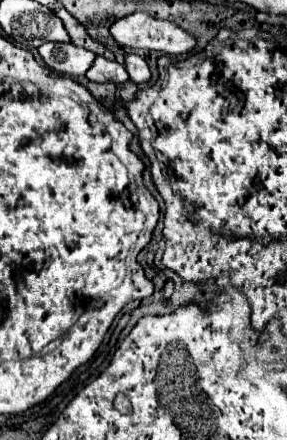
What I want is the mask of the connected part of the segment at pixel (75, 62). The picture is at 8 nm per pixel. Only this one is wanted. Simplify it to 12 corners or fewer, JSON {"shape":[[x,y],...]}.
{"shape":[[45,42],[37,50],[51,70],[85,76],[91,50]]}

